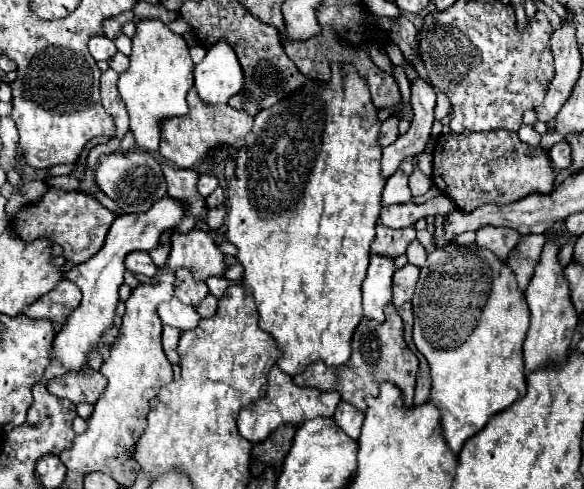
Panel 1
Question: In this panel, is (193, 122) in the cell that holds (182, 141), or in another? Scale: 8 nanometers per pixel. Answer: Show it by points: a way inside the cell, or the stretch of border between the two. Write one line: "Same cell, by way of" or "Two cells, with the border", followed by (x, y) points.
Same cell, by way of (187, 131)

